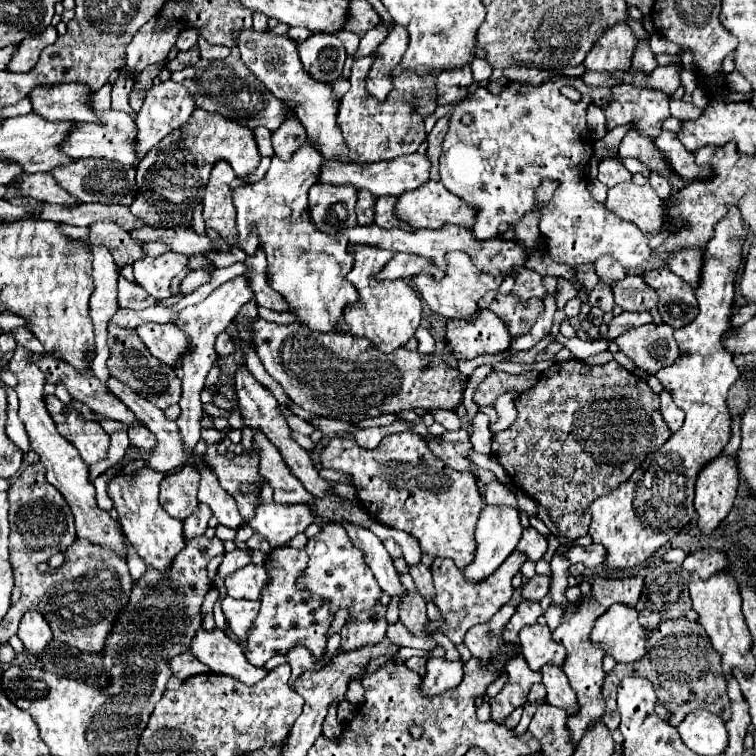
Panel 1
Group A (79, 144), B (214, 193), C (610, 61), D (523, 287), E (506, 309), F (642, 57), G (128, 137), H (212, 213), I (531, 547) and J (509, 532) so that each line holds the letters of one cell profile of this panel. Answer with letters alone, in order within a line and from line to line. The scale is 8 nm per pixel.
A G
B H
C
D
E
F
I
J

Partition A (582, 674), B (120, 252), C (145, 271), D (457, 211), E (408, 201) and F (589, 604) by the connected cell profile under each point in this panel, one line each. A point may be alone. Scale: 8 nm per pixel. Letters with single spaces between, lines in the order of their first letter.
A F
B
C
D E

